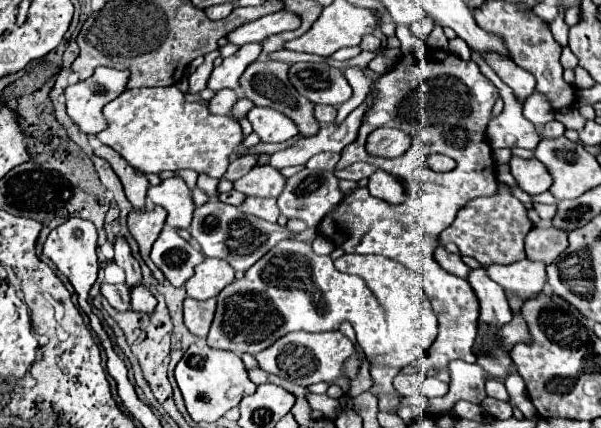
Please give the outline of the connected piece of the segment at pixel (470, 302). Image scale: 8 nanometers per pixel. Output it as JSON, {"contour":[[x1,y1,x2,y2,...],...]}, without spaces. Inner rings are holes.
{"contour":[[440,51,436,57,416,61,414,65,398,63,378,79,376,91,388,93,380,95,380,101,374,103,374,107,388,113,376,111,374,115,378,117,374,117,372,121,386,127,402,129,412,137,412,145,404,155,396,159,370,157,364,149,364,143,368,133,378,125,368,123,366,117,362,121,358,139,342,149,336,171,356,161,374,163,378,165,378,169,392,173,404,185,406,201,400,205,390,205,368,195,366,189,354,189,352,193,342,195,340,203,322,217,322,221,318,223,318,231,344,253,376,253,400,261,422,277,426,289,430,287,426,295,432,303,434,315,438,317,438,337,426,357,404,367,402,371,432,375,432,371,436,369,446,369,454,359,462,359,468,363,476,361,472,345,478,335,480,301,468,281,446,273,438,265,438,261,434,259,434,249,438,245,436,237,454,221,456,211,462,205,466,205,470,199,492,197,498,193,492,147,486,141,486,125,490,121,490,111,498,99,498,89,488,81,486,75,480,73,480,67,472,59,462,61,450,51],[430,153,442,153,456,159,456,169,450,173,436,173,428,169,426,157]]}

